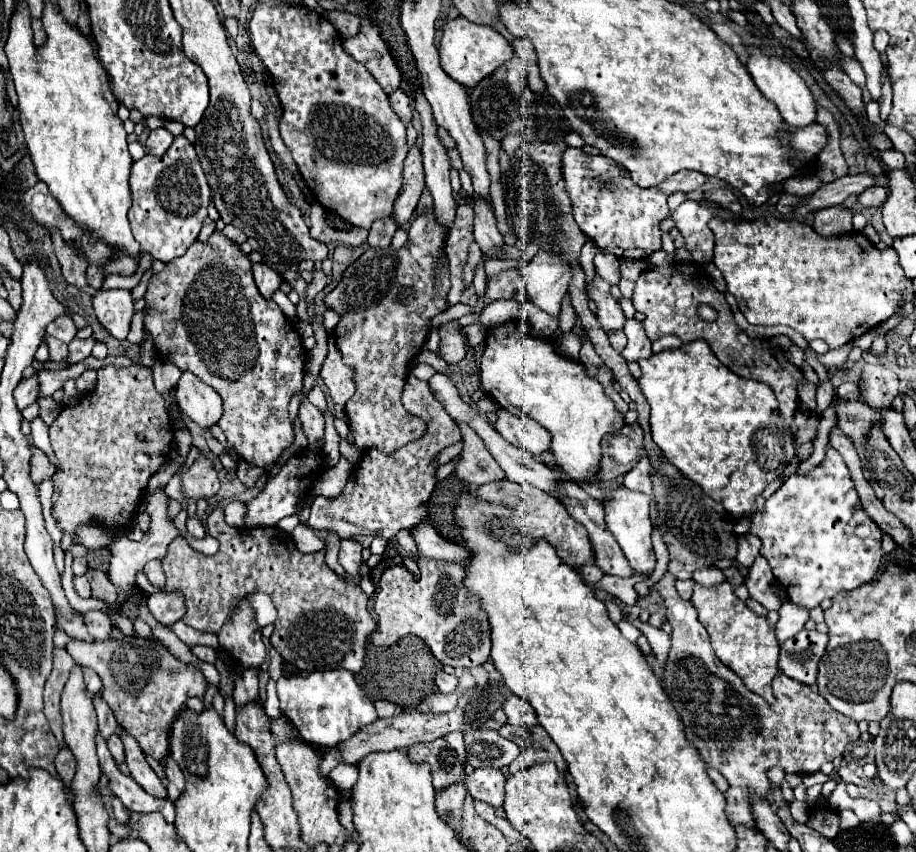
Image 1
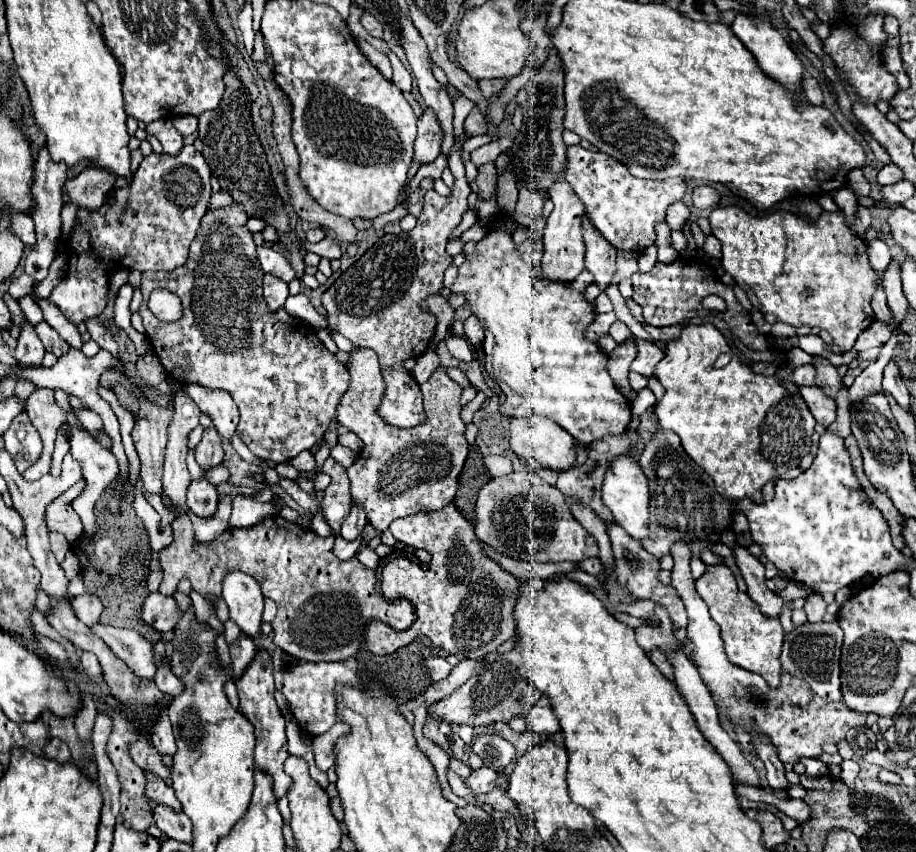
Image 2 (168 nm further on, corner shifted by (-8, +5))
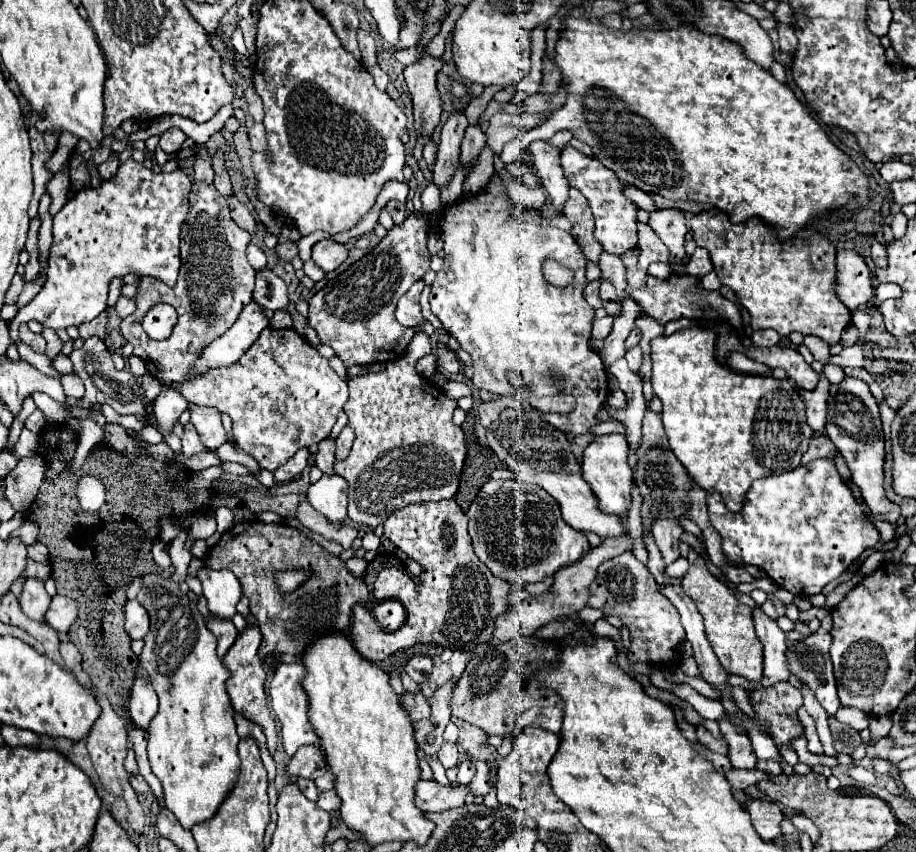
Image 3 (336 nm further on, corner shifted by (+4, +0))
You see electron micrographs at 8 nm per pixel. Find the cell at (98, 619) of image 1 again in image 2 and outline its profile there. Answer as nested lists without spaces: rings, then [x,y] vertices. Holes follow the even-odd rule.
[[[82,594],[82,596],[74,596],[72,598],[72,610],[76,614],[76,618],[88,626],[96,624],[98,622],[98,616],[102,612],[102,604],[100,604],[100,598],[98,596],[92,596],[92,594]]]

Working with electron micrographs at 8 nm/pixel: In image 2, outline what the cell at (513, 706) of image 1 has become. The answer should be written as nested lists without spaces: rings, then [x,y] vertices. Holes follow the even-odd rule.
[[[540,698],[532,706],[530,714],[526,716],[526,724],[528,724],[528,730],[532,730],[536,734],[556,734],[556,732],[560,732],[558,718],[552,712],[552,704],[550,704],[548,698]]]

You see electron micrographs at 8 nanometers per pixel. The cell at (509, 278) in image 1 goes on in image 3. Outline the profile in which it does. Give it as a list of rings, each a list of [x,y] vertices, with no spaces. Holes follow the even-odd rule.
[[[494,175],[488,185],[458,205],[450,205],[444,209],[444,219],[440,221],[442,239],[444,239],[444,267],[436,273],[436,281],[432,283],[430,307],[432,313],[442,321],[450,335],[458,339],[464,351],[472,355],[474,375],[472,383],[478,389],[490,391],[496,395],[494,401],[482,403],[478,407],[478,417],[484,427],[492,425],[500,413],[508,407],[514,407],[520,391],[510,383],[508,373],[526,379],[526,393],[530,395],[558,395],[568,393],[576,397],[576,409],[566,415],[542,415],[550,425],[562,429],[566,435],[588,435],[594,425],[600,423],[598,411],[606,403],[608,397],[608,375],[600,355],[590,347],[590,329],[594,319],[594,309],[586,303],[582,291],[586,287],[586,261],[572,241],[568,231],[558,227],[540,227],[538,219],[524,211],[520,219],[508,215],[510,201],[502,193],[500,179]],[[546,259],[554,259],[574,271],[574,279],[566,287],[550,285],[542,275],[542,263]]]

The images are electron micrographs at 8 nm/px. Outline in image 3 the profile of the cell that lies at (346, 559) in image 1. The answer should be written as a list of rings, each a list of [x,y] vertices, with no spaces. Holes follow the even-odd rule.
[[[322,477],[308,489],[310,505],[330,523],[344,523],[348,517],[348,483],[340,477]]]

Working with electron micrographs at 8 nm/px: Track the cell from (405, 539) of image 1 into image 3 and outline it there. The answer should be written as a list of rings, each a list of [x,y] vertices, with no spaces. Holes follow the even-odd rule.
[[[454,499],[436,501],[436,503],[412,503],[396,513],[392,513],[384,521],[384,537],[390,539],[398,549],[402,549],[410,559],[414,559],[422,567],[422,573],[420,573],[418,581],[414,581],[410,575],[406,575],[402,571],[380,571],[376,577],[372,599],[374,601],[396,599],[406,609],[406,623],[396,633],[384,633],[362,605],[354,607],[350,635],[352,635],[354,649],[364,659],[378,663],[378,661],[386,659],[388,655],[396,653],[398,649],[404,649],[404,647],[410,647],[416,643],[434,643],[434,645],[442,645],[444,649],[452,649],[452,651],[458,649],[462,653],[470,653],[480,643],[488,643],[492,639],[496,617],[500,617],[500,613],[508,611],[508,607],[510,607],[512,583],[500,581],[496,575],[488,573],[488,567],[476,557],[470,535],[468,535],[468,519],[462,513],[462,509],[456,505]]]

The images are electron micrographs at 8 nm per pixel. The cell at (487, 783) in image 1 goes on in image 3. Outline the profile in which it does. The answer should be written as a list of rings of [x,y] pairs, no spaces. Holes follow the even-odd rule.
[[[434,779],[420,781],[416,785],[416,805],[426,811],[444,811],[464,805],[464,797],[470,793],[468,785],[442,785]]]

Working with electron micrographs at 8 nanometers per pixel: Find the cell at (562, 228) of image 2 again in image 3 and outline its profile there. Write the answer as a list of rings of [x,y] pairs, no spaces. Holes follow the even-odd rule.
[[[534,141],[528,147],[532,155],[532,165],[538,181],[548,193],[548,201],[554,209],[564,215],[564,201],[568,201],[568,183],[560,167],[560,149],[552,147],[548,141]]]

